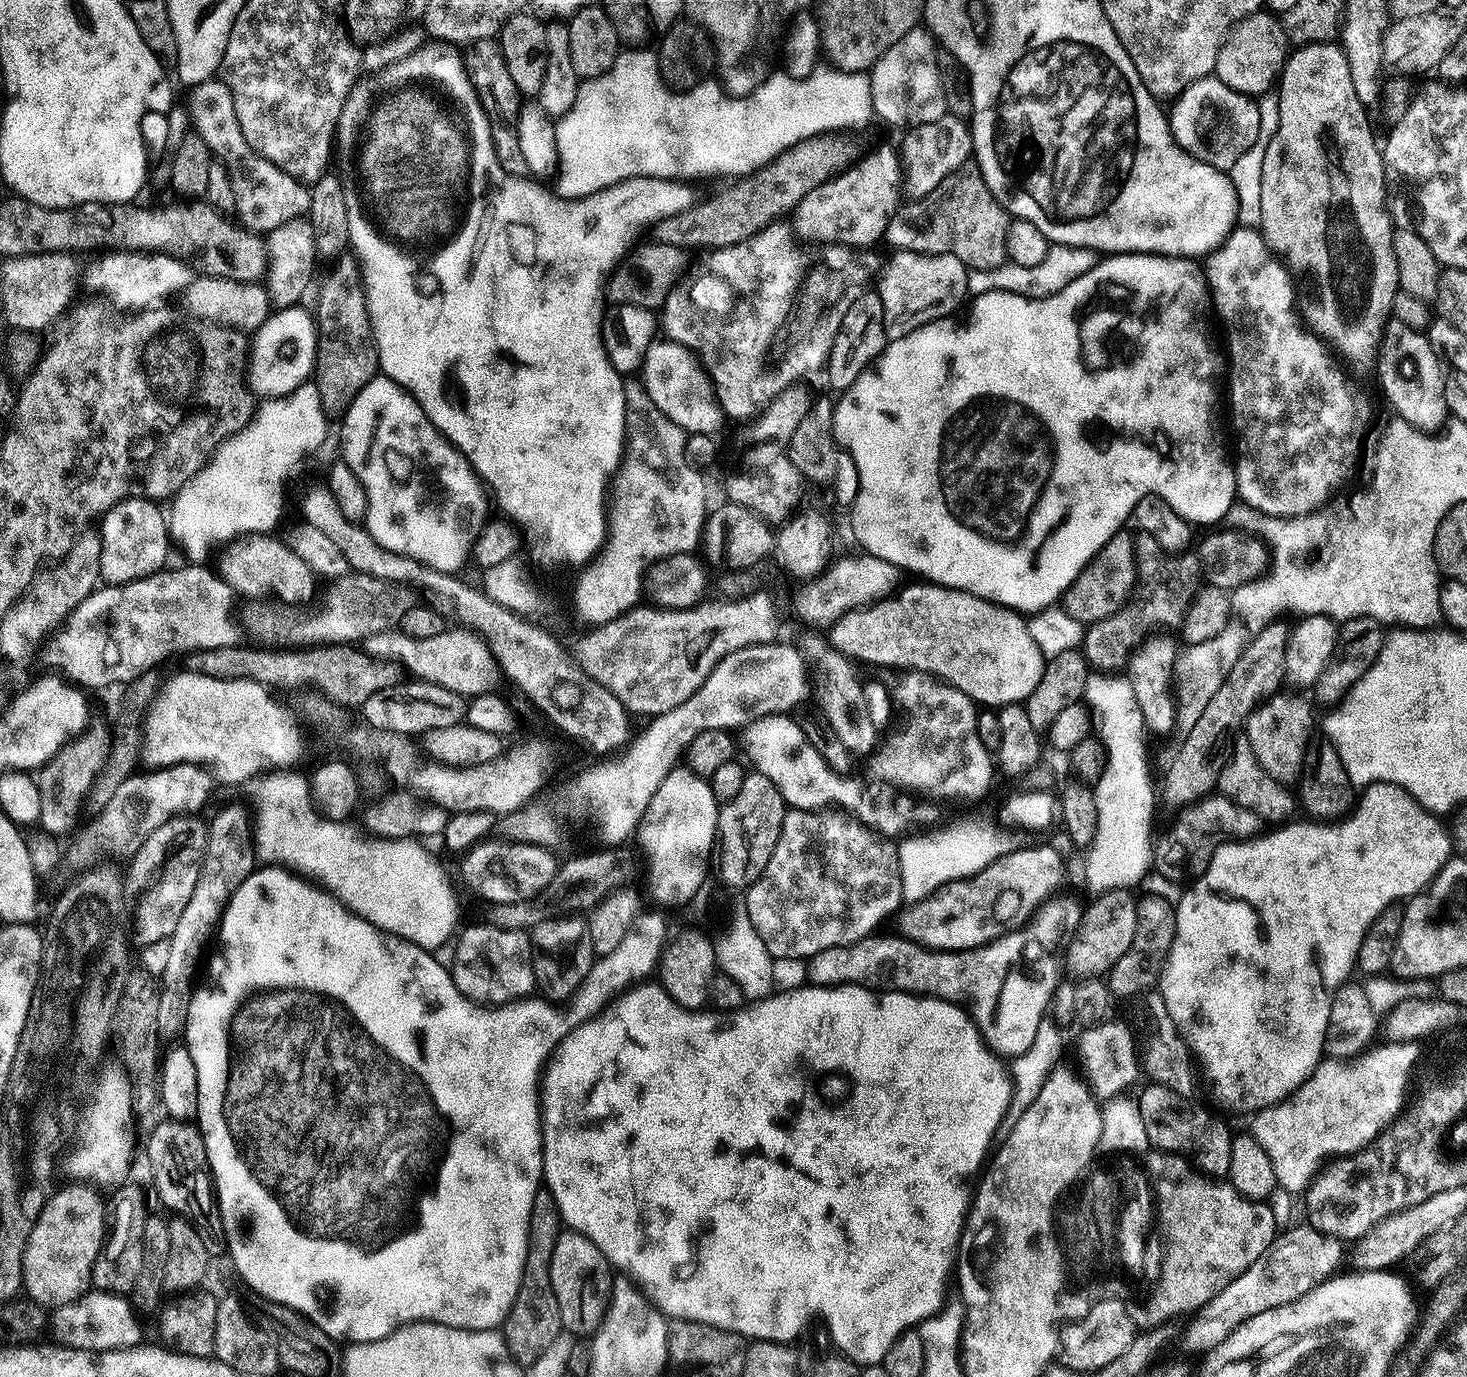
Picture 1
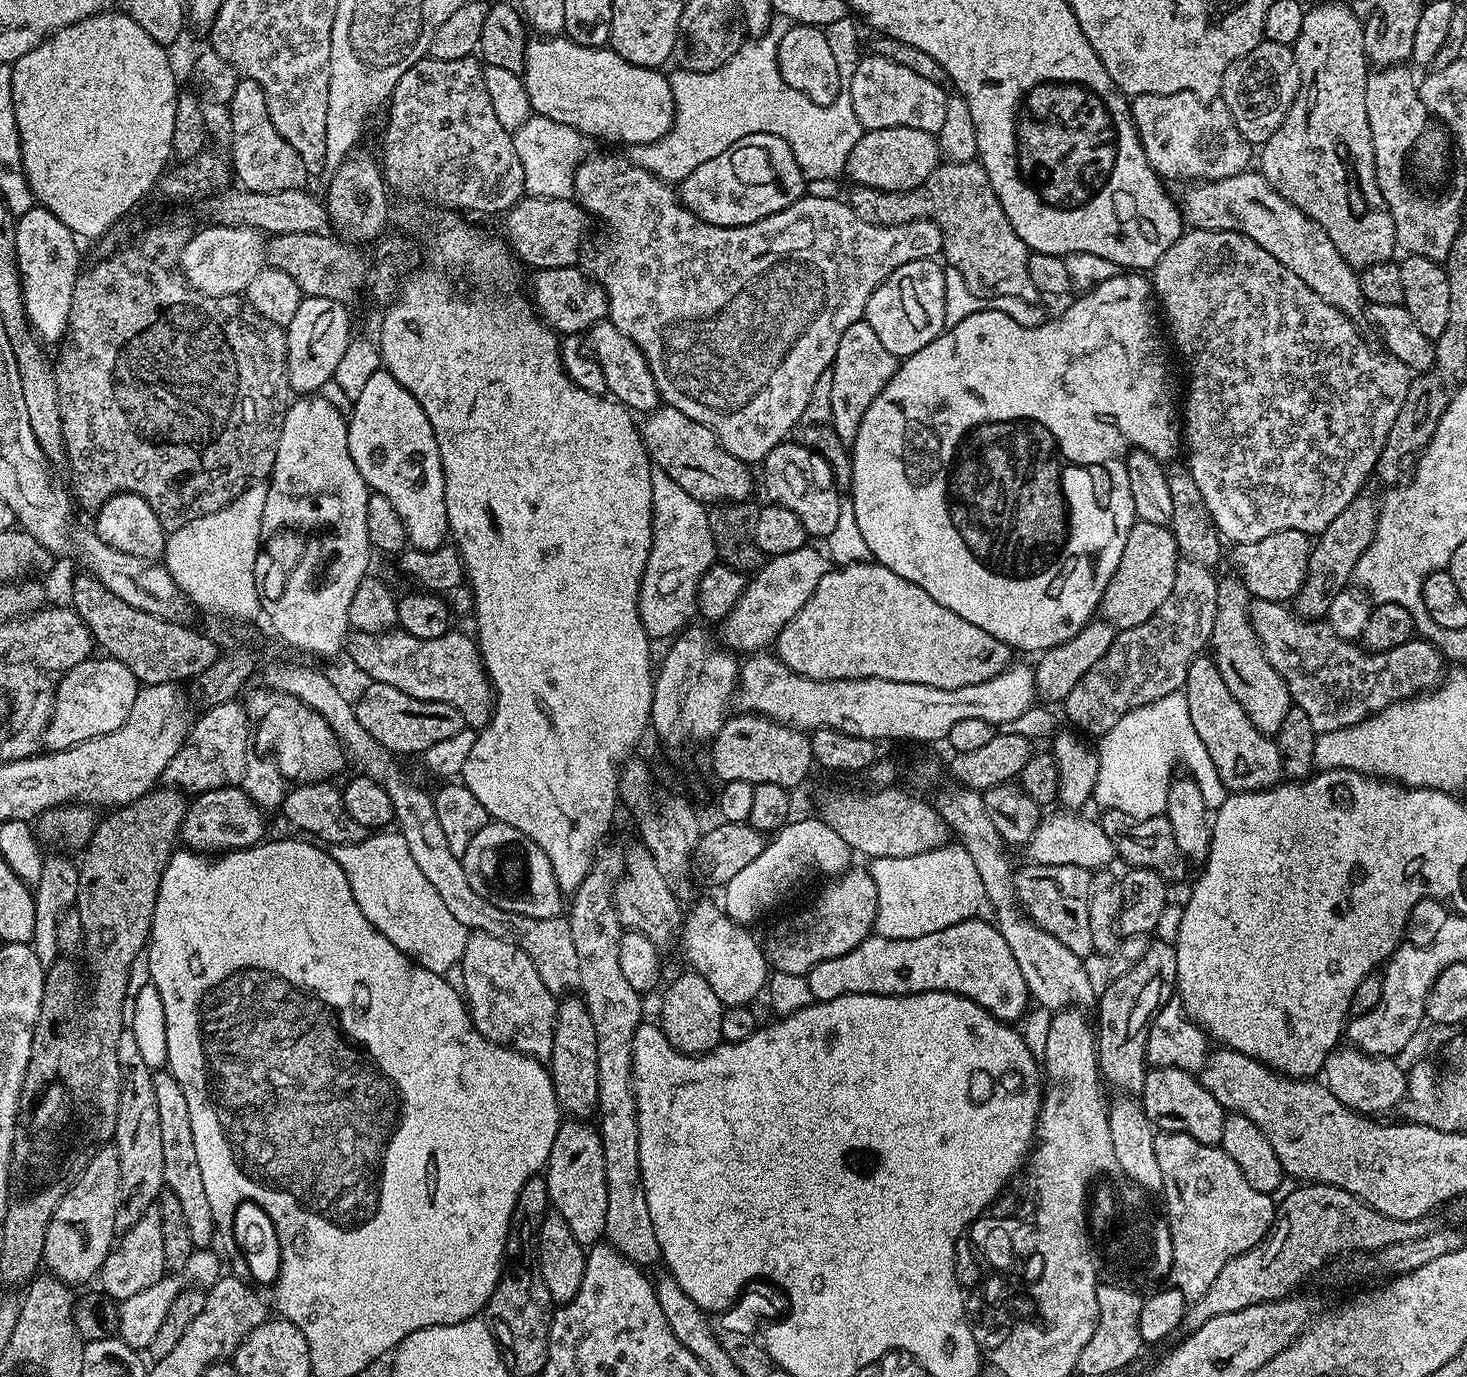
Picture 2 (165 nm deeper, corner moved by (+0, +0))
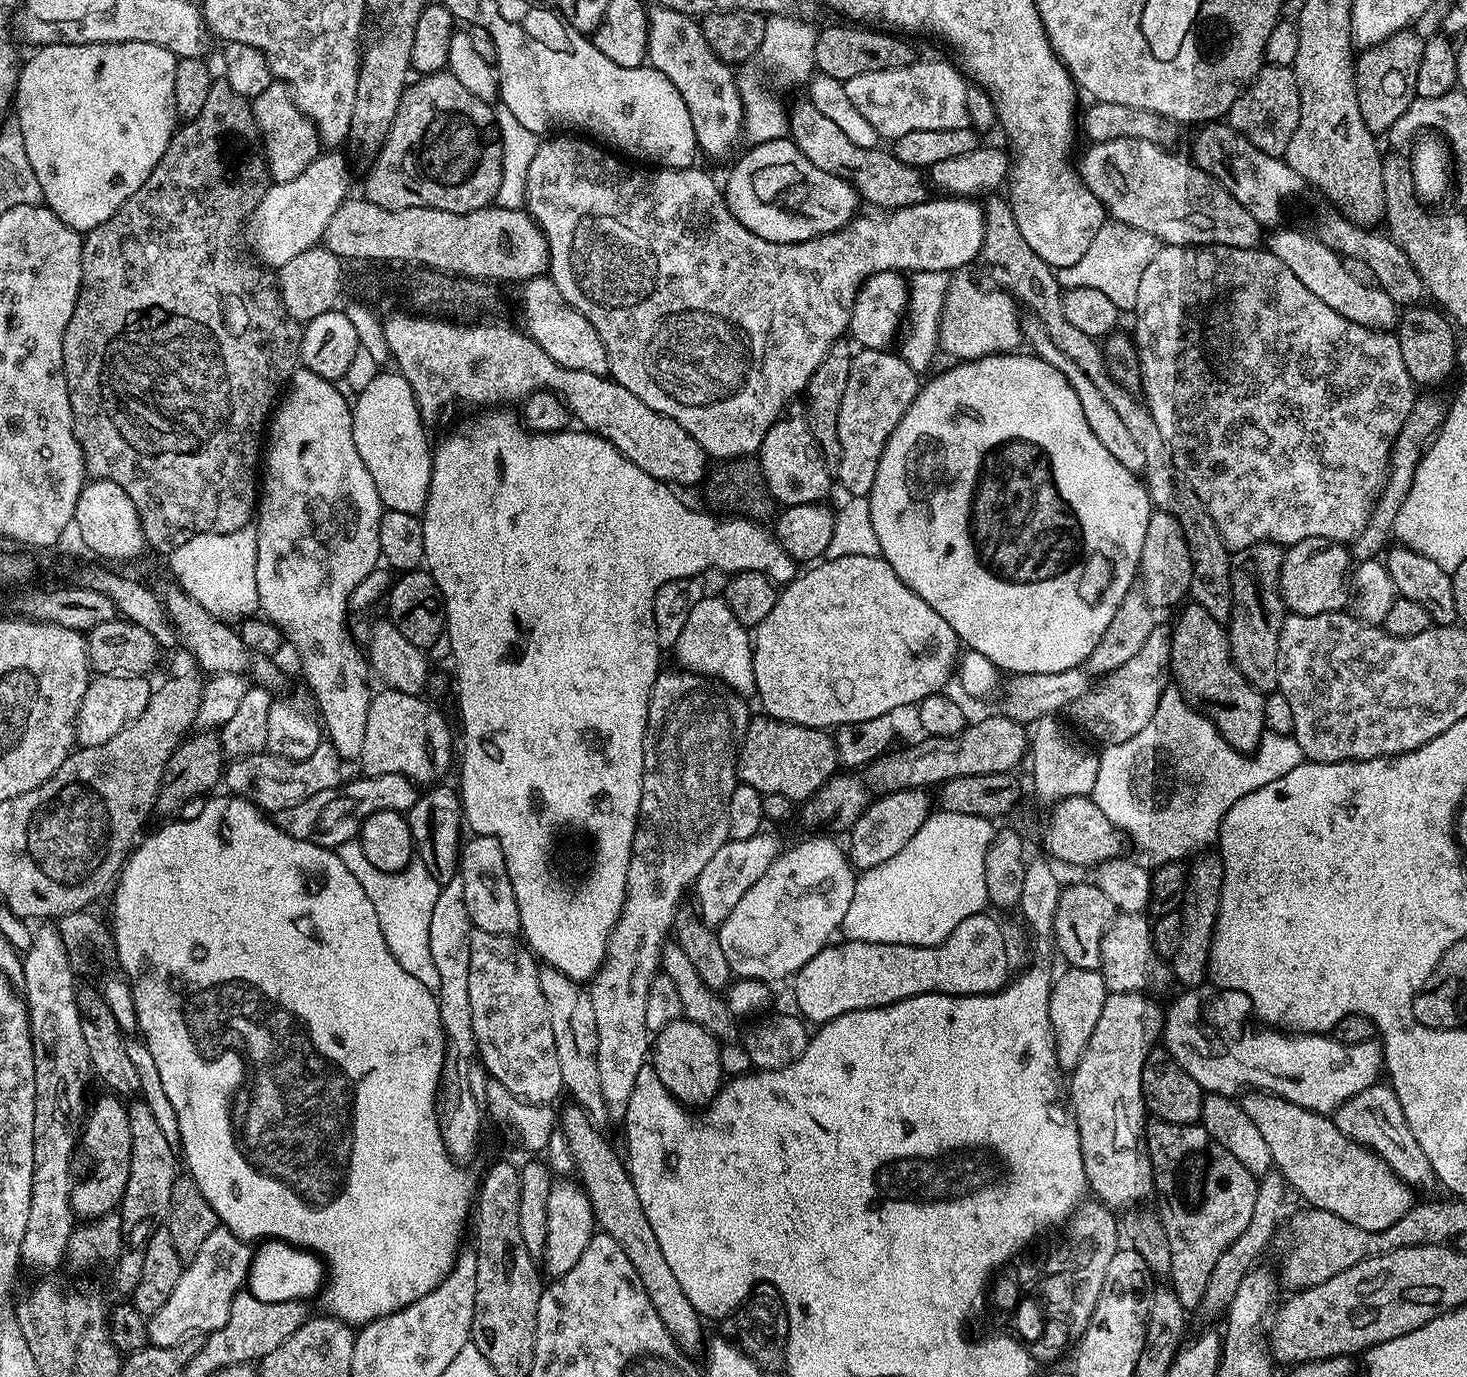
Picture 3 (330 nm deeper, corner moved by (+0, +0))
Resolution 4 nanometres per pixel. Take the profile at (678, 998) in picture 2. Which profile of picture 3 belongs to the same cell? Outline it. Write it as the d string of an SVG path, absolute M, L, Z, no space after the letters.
M681 1018L655 1033L650 1060L673 1098L685 1106L704 1106L720 1093L722 1087L720 1046L721 1041L698 1022Z

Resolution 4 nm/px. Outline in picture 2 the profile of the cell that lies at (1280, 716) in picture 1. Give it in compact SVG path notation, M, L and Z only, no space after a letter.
M1221 575L1217 579L1217 613L1213 622L1210 655L1222 674L1222 682L1226 682L1226 690L1230 690L1238 706L1246 710L1250 722L1254 722L1254 726L1258 726L1258 730L1262 730L1267 736L1275 737L1282 726L1282 718L1286 718L1294 705L1286 682L1280 677L1278 670L1270 666L1264 648L1254 634L1248 617L1249 603L1248 591L1239 576Z

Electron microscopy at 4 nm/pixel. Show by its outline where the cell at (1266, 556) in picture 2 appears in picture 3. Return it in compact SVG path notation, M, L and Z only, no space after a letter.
M1319 536L1318 538L1306 538L1297 544L1287 545L1284 561L1280 567L1280 597L1284 600L1285 609L1298 616L1345 611L1354 596L1354 580L1350 575L1353 568L1353 557L1350 555L1349 549L1339 540L1327 540Z

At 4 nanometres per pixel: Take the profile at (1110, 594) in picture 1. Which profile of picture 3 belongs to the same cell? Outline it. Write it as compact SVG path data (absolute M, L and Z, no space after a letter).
M1159 510L1153 511L1150 522L1146 526L1146 540L1142 542L1142 554L1140 555L1138 584L1144 589L1146 598L1156 610L1172 607L1175 609L1191 593L1190 546L1186 546L1186 534L1182 534L1182 526L1178 526L1178 522L1174 522L1170 514Z

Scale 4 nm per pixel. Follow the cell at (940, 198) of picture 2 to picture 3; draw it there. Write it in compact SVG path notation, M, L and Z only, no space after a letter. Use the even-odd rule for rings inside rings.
M992 194L983 201L984 210L984 237L980 246L979 263L984 263L988 276L993 280L993 285L999 286L1007 292L1015 301L1028 307L1027 311L1040 319L1046 334L1050 334L1050 342L1062 350L1094 382L1094 387L1110 402L1110 407L1122 418L1129 433L1138 442L1143 457L1146 458L1146 466L1142 473L1144 487L1148 490L1148 497L1159 511L1170 514L1178 526L1182 526L1182 534L1186 534L1186 546L1190 546L1190 558L1192 559L1192 590L1191 599L1210 614L1210 618L1226 622L1232 616L1232 562L1230 549L1220 537L1218 526L1214 518L1206 510L1206 506L1194 494L1194 490L1183 476L1177 473L1174 466L1174 458L1170 454L1170 446L1166 446L1166 438L1162 438L1162 430L1158 430L1158 422L1148 413L1148 406L1143 399L1138 398L1133 389L1125 388L1119 384L1108 371L1108 363L1102 351L1101 345L1095 339L1075 326L1066 322L1066 314L1062 314L1062 289L1057 273L1044 261L1030 250L1020 240L1018 222L1014 222L1014 214L1007 199L1003 195ZM1011 240L1016 245L1011 244ZM996 283L996 284L995 284ZM1021 300L1021 301L1020 301ZM1097 344L1097 345L1096 345ZM1136 395L1136 396L1135 396Z

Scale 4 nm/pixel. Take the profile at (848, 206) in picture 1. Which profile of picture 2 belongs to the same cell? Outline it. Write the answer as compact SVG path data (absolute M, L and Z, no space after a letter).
M910 126L874 128L861 134L854 150L850 150L846 176L853 180L853 185L862 188L882 188L886 192L901 193L926 182L941 163L940 141L933 133L914 130Z

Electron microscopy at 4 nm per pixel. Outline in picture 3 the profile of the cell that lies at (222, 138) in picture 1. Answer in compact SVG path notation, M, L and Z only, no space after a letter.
M273 82L251 101L256 125L260 127L262 151L268 162L268 175L277 184L290 182L310 166L321 155L322 145L316 132L316 125L298 110L292 91L283 82Z

